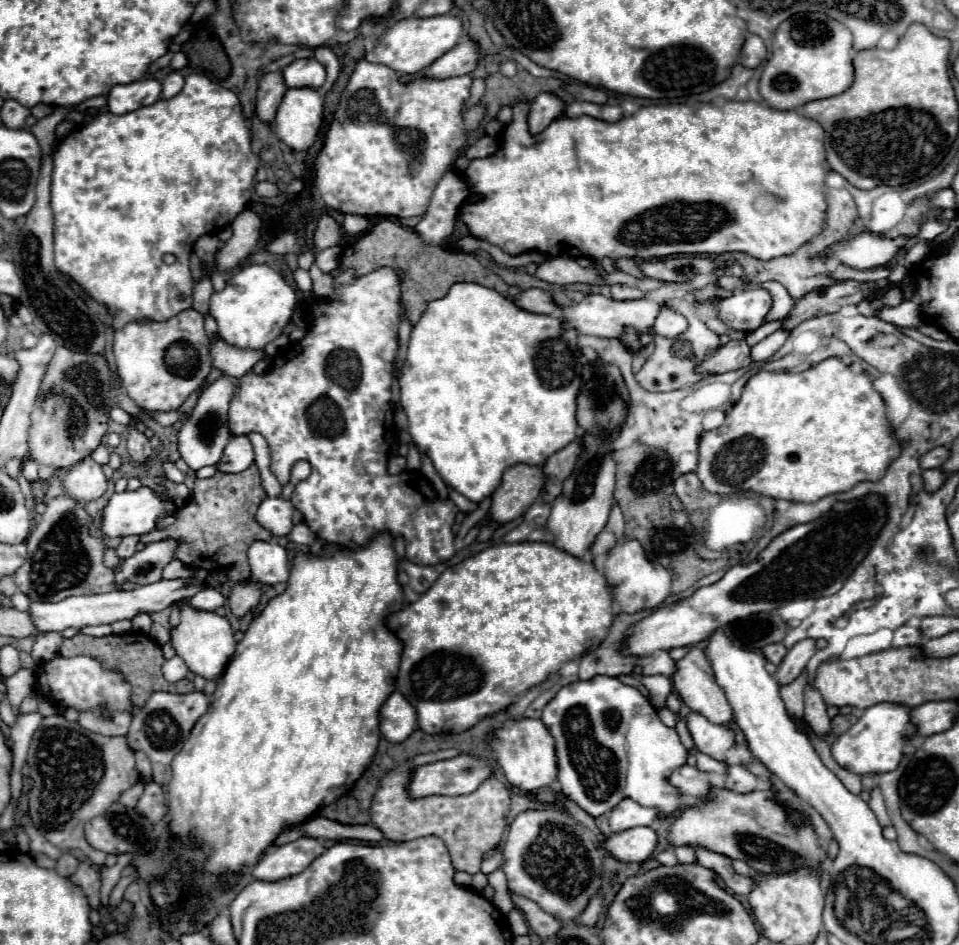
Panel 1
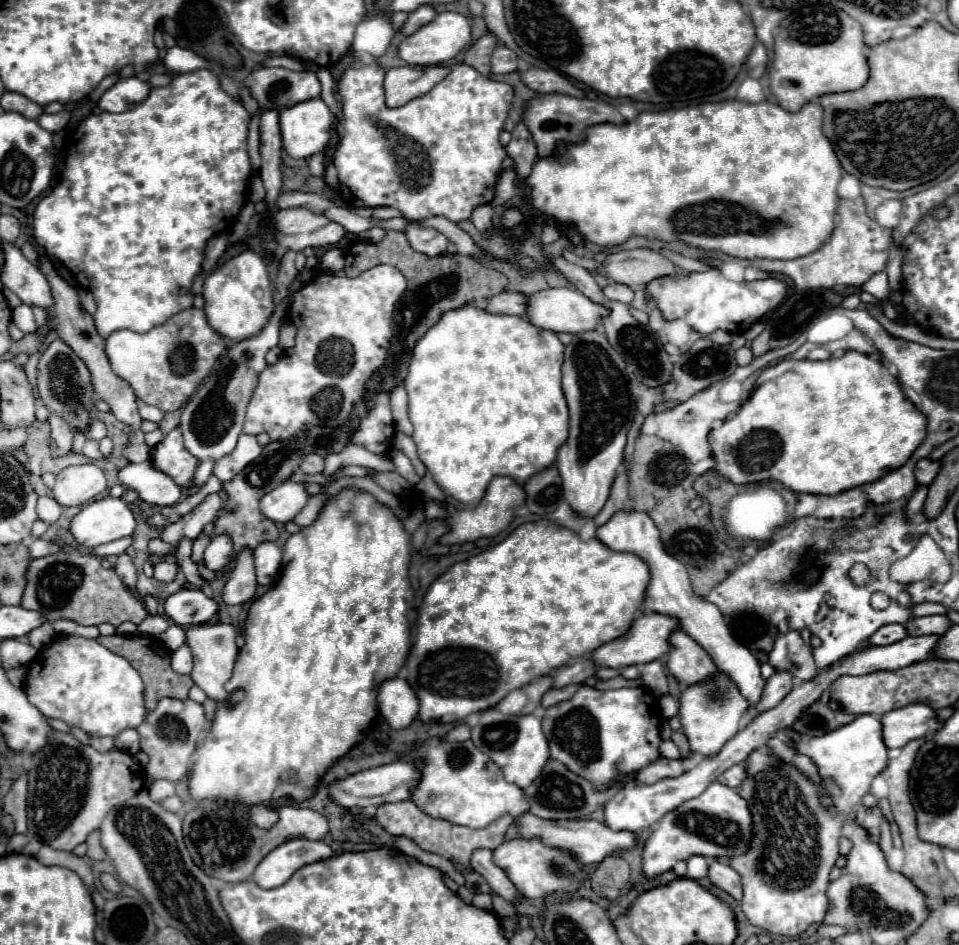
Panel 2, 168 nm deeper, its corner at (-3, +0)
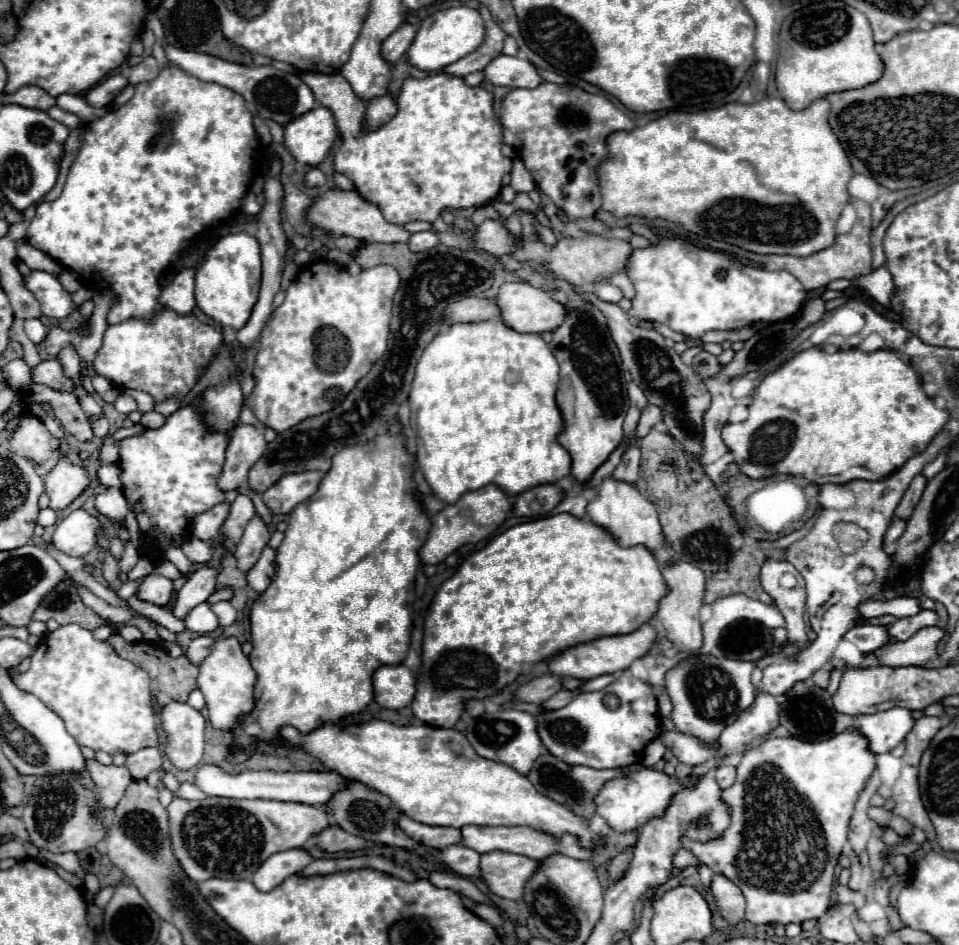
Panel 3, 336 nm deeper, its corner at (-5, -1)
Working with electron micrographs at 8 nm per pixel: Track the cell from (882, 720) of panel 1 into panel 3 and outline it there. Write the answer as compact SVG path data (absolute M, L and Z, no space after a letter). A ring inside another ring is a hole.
M844 731L832 739L814 743L796 737L766 739L746 751L736 767L736 783L720 793L722 803L730 811L730 827L720 837L706 843L682 837L682 847L698 857L700 865L710 867L712 873L728 877L742 891L746 897L746 921L754 925L788 925L820 919L830 907L834 867L846 843L856 799L874 767L876 755L866 749L866 741L854 731Z

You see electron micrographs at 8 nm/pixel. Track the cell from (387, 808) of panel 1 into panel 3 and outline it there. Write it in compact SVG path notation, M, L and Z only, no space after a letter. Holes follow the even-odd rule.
M400 815L398 819L398 827L412 837L418 843L424 843L426 847L434 847L434 849L442 849L454 843L460 843L460 829L454 827L430 827L418 821L408 819L406 815Z

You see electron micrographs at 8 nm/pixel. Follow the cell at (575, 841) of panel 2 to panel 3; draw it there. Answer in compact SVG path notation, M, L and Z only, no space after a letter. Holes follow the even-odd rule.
M464 825L460 829L460 833L462 833L460 845L474 849L480 855L490 853L490 851L504 851L504 853L524 855L524 857L530 857L536 861L540 861L542 857L548 857L550 853L562 853L572 859L590 859L592 857L590 849L582 849L574 835L562 835L562 839L558 841L556 837L550 837L548 833L542 833L542 831L530 829L530 827L474 827L474 825Z

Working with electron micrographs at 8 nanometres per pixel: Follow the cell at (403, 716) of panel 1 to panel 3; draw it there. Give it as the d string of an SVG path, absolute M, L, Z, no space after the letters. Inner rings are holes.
M382 665L372 675L374 699L382 707L402 709L416 693L416 677L406 665Z

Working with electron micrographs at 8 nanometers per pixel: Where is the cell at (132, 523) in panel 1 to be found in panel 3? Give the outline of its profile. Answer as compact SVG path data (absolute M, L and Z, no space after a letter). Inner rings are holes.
M76 509L56 525L52 545L70 557L84 557L96 547L98 529L100 521L96 517L88 515L84 509Z

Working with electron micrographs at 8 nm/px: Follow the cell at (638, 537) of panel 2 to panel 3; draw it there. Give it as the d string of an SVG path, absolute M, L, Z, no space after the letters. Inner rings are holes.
M606 477L602 481L602 485L596 489L596 495L592 497L592 501L586 507L588 517L604 527L606 531L610 531L620 545L646 545L648 549L654 551L654 555L658 557L660 563L670 561L670 553L666 553L666 549L662 549L662 541L664 541L664 533L660 527L660 519L658 513L654 509L654 505L630 483L626 481L616 481L614 477Z

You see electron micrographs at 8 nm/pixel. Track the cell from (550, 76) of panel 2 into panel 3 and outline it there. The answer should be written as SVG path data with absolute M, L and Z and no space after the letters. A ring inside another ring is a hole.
M498 55L484 67L484 81L504 87L534 87L542 77L528 59Z

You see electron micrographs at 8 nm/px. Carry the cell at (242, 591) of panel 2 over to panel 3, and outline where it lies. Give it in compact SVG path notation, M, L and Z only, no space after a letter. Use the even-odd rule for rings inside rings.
M254 515L250 519L250 523L246 525L244 535L242 535L242 539L234 551L234 557L238 561L240 571L246 573L252 569L252 565L258 561L262 549L266 547L268 539L270 539L268 525L264 523L264 519L260 515Z

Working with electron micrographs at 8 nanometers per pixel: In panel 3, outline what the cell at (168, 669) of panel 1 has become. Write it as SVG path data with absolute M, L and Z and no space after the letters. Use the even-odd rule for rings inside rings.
M198 637L198 639L194 639L192 643L190 643L190 647L186 649L186 657L194 663L194 665L200 665L206 657L208 657L208 653L210 653L210 647L214 645L214 639L212 637Z

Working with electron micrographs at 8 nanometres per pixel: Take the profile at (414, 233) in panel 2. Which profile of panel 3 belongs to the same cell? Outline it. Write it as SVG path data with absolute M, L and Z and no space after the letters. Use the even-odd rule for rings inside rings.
M422 231L422 233L414 233L408 241L408 247L412 251L426 251L432 249L438 243L438 237L432 231Z

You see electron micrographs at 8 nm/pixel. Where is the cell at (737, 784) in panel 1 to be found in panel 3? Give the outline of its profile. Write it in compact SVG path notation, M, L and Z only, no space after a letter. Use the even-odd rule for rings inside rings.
M718 765L718 767L714 769L714 777L716 777L718 785L720 785L722 789L726 789L726 787L730 787L730 785L734 783L736 769L730 767L730 765Z

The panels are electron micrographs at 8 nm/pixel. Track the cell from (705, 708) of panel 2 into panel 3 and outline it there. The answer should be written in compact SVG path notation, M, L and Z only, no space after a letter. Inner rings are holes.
M688 657L666 671L664 687L672 701L670 719L680 733L690 733L710 745L718 739L722 729L738 719L738 711L750 707L756 699L756 689L750 683L754 663L728 657Z

